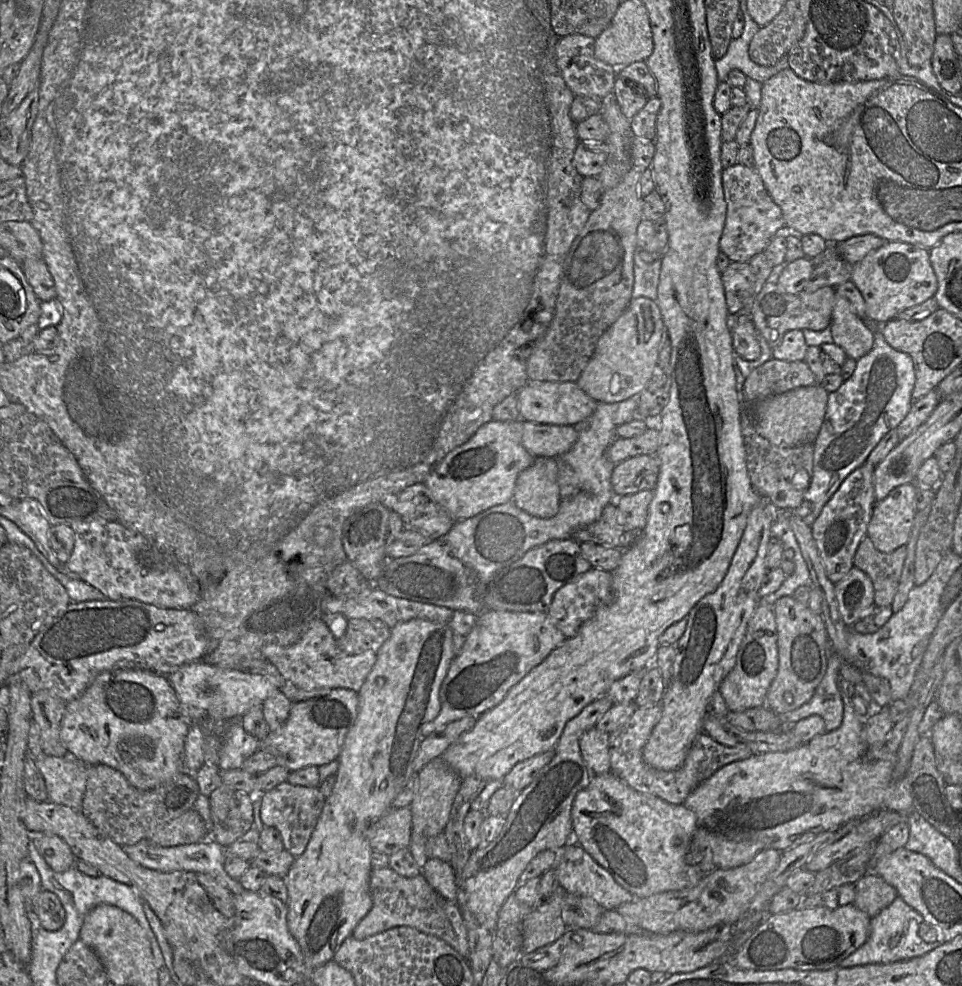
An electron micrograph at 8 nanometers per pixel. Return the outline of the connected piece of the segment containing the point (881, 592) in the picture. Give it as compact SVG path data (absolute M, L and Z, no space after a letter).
M868 536L860 542L853 565L871 578L874 587L874 606L891 606L906 556L907 546L900 546L891 553L884 553L876 549Z

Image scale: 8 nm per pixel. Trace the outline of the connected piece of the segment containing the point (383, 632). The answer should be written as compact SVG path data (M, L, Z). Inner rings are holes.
M350 619L342 636L336 640L338 647L349 655L366 651L378 652L389 638L391 629L378 619Z

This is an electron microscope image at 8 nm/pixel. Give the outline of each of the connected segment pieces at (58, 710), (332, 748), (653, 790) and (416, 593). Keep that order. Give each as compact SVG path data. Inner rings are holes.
M48 690L31 695L32 720L40 729L42 753L64 757L67 753L60 739L60 725L67 703Z
M267 659L252 660L250 662L249 672L266 676L291 701L289 716L285 723L275 731L269 730L267 737L260 742L260 748L265 748L274 754L277 765L283 766L291 772L311 765L319 767L338 759L345 737L354 725L358 715L359 701L356 691L347 688L301 690L292 682L286 680L278 669Z
M660 702L649 707L636 708L624 724L609 734L610 772L637 791L652 794L671 804L683 804L687 797L717 770L731 762L747 759L753 755L745 744L735 747L725 746L702 731L695 738L680 768L673 771L655 769L645 763L643 748L661 715Z
M638 396L615 403L598 403L591 416L573 426L578 433L577 441L558 459L575 472L579 491L572 498L561 500L555 516L538 518L523 511L513 502L493 506L471 518L455 521L446 534L424 545L410 556L386 559L382 574L372 585L394 597L480 614L484 611L483 601L487 588L500 570L520 559L527 551L550 540L573 538L578 529L598 521L607 504L615 502L617 496L611 484L611 476L616 464L609 460L607 451L617 438L616 429L635 419L637 409Z

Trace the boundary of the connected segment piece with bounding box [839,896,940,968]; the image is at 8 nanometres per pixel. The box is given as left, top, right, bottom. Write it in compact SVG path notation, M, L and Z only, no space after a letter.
M897 896L888 907L871 919L868 940L839 966L850 968L868 964L889 964L925 955L937 948L940 943L938 941L927 943L920 938L918 929L923 922L923 917Z

